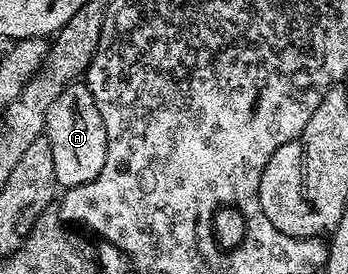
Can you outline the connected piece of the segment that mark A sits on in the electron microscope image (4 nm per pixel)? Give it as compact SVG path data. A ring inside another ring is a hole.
M75 83L64 87L64 91L56 95L52 107L48 107L44 136L48 143L52 143L52 163L56 166L59 186L71 189L96 179L96 175L104 171L104 159L108 151L104 119L89 85Z

